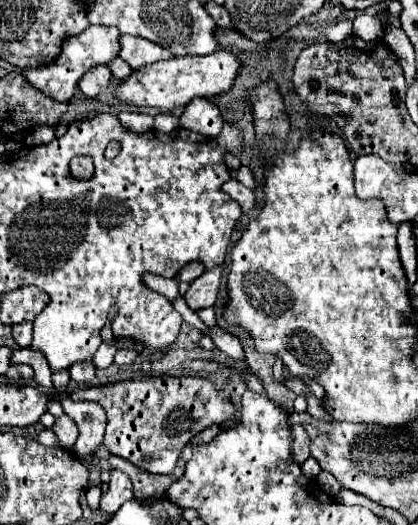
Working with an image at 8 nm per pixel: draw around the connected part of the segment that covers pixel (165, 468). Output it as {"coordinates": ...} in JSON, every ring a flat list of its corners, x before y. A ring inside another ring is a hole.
{"coordinates":[[198,376,122,380,104,386,76,388,70,392,70,398,100,402,108,414,104,436,104,446,108,452,122,456,134,466,154,474,170,474,188,440,214,424,222,428,236,416,236,406,230,402,230,398,220,394,210,380]]}

